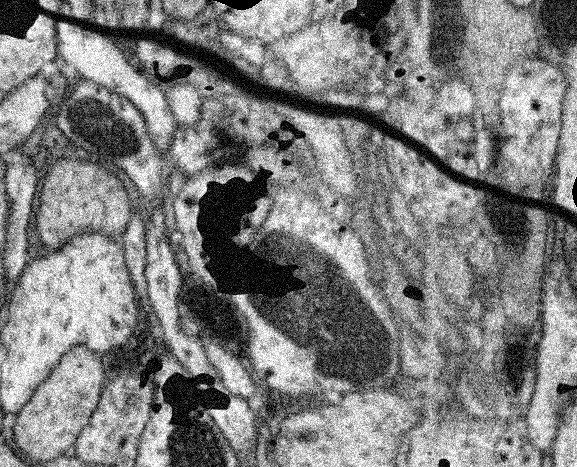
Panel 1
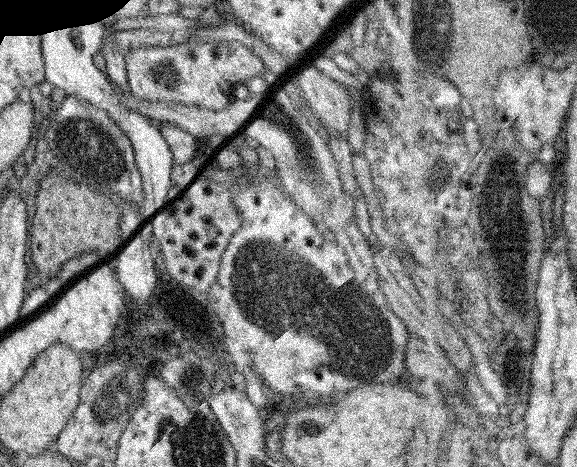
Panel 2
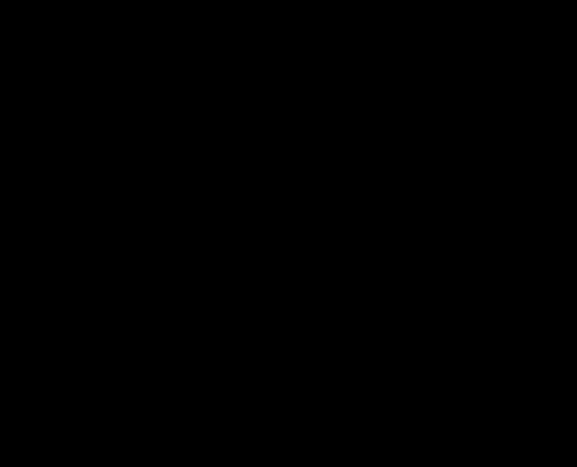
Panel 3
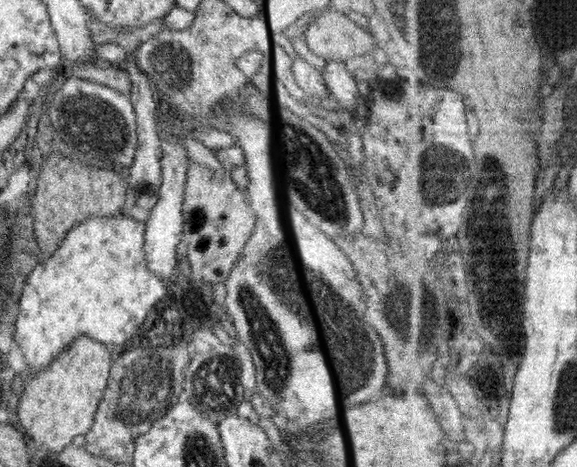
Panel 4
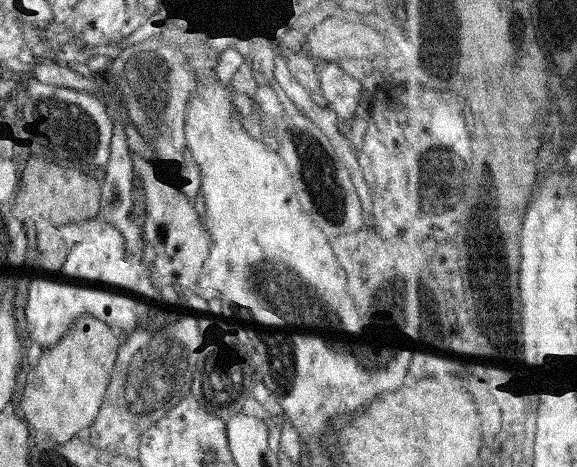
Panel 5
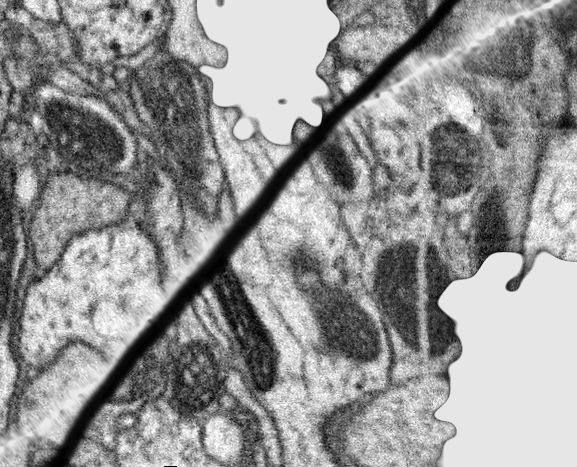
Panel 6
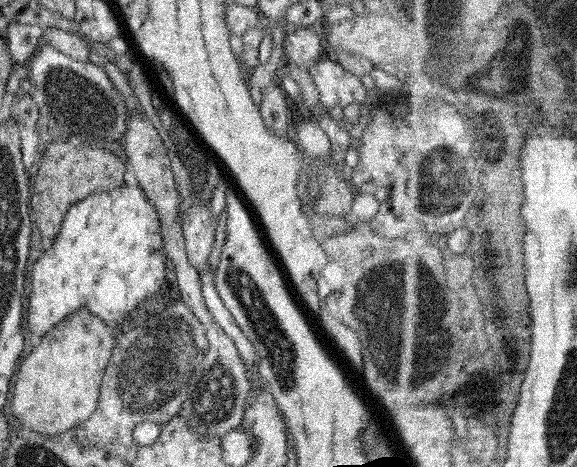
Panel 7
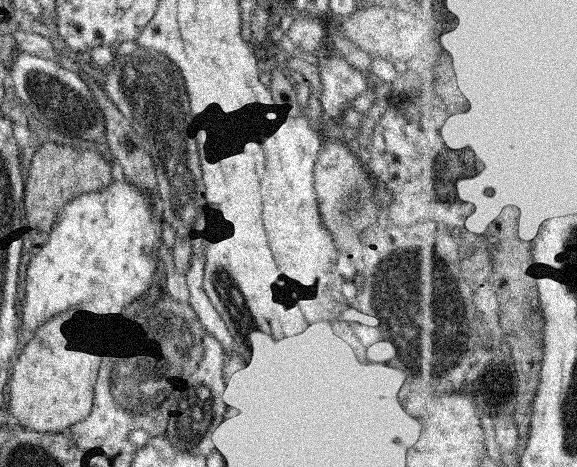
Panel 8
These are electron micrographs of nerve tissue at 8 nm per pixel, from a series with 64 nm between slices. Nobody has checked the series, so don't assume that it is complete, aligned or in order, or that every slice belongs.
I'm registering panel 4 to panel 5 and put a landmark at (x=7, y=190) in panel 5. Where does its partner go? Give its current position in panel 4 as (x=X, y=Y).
(x=26, y=182)

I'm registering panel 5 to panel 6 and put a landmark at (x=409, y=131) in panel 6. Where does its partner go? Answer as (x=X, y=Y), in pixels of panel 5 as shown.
(x=397, y=155)

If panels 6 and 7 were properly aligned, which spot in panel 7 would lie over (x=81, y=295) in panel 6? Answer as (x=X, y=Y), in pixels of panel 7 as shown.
(x=85, y=269)

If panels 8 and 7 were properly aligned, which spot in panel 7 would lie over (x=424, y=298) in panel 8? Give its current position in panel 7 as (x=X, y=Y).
(x=407, y=308)

